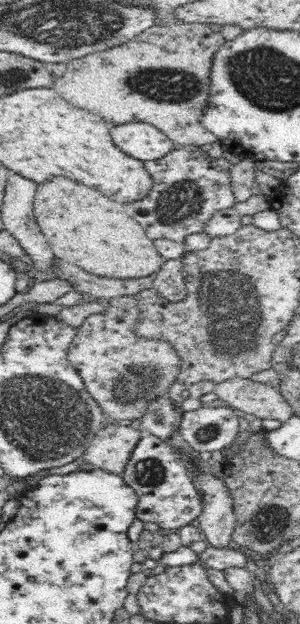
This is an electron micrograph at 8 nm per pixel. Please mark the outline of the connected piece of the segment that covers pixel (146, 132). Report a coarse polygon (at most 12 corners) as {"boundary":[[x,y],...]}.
{"boundary":[[133,122],[115,125],[115,147],[143,162],[178,148],[159,128]]}

